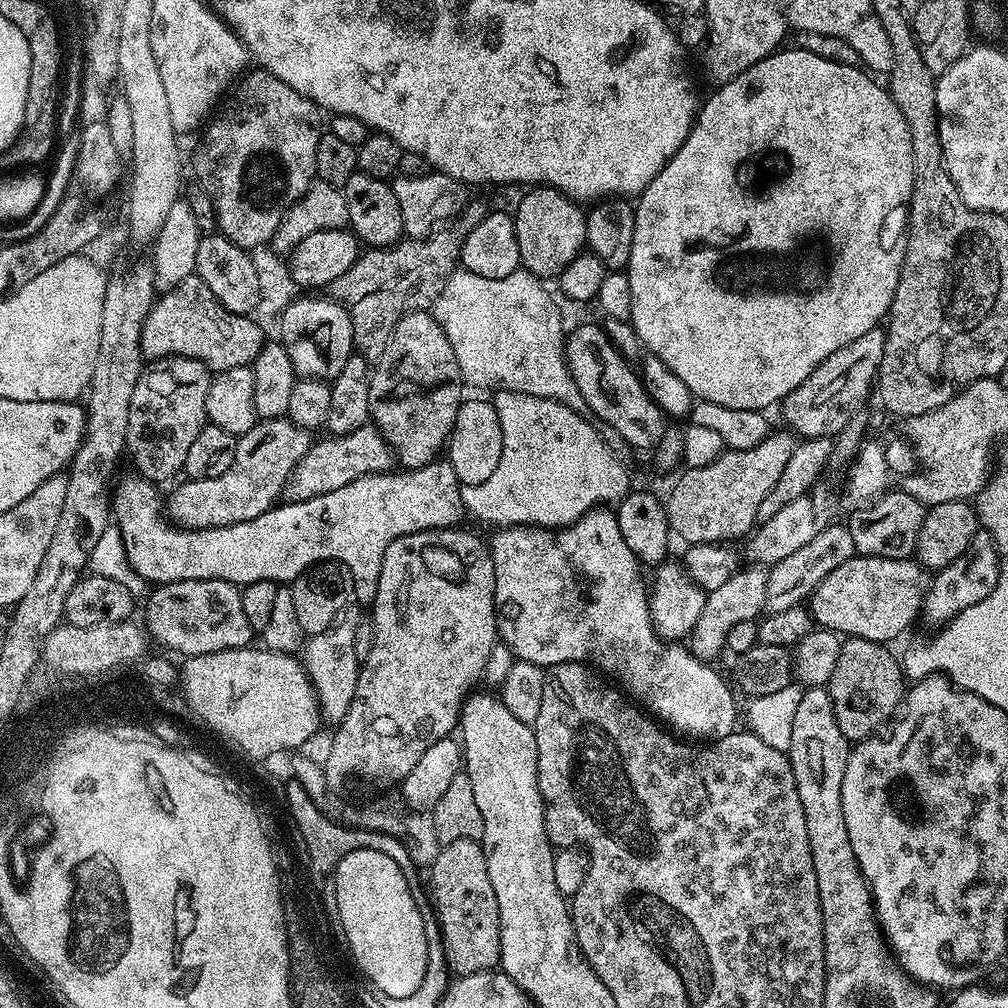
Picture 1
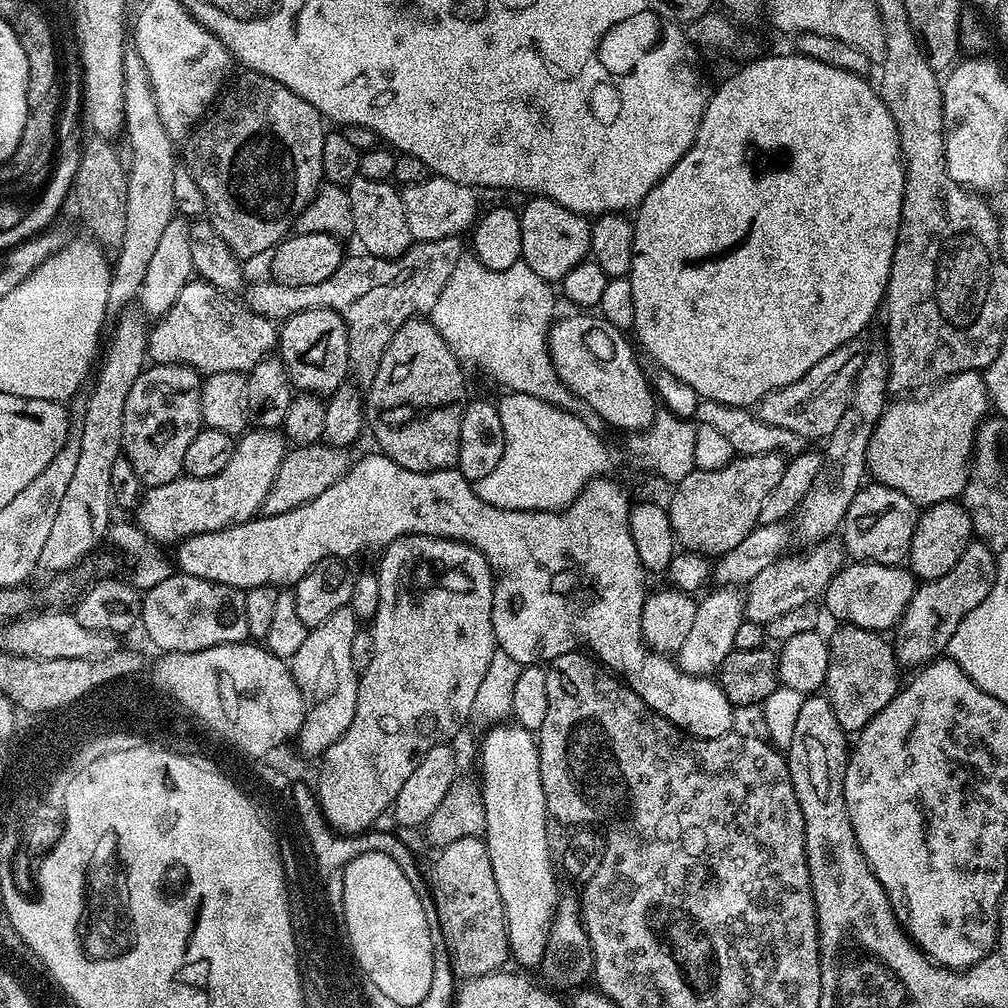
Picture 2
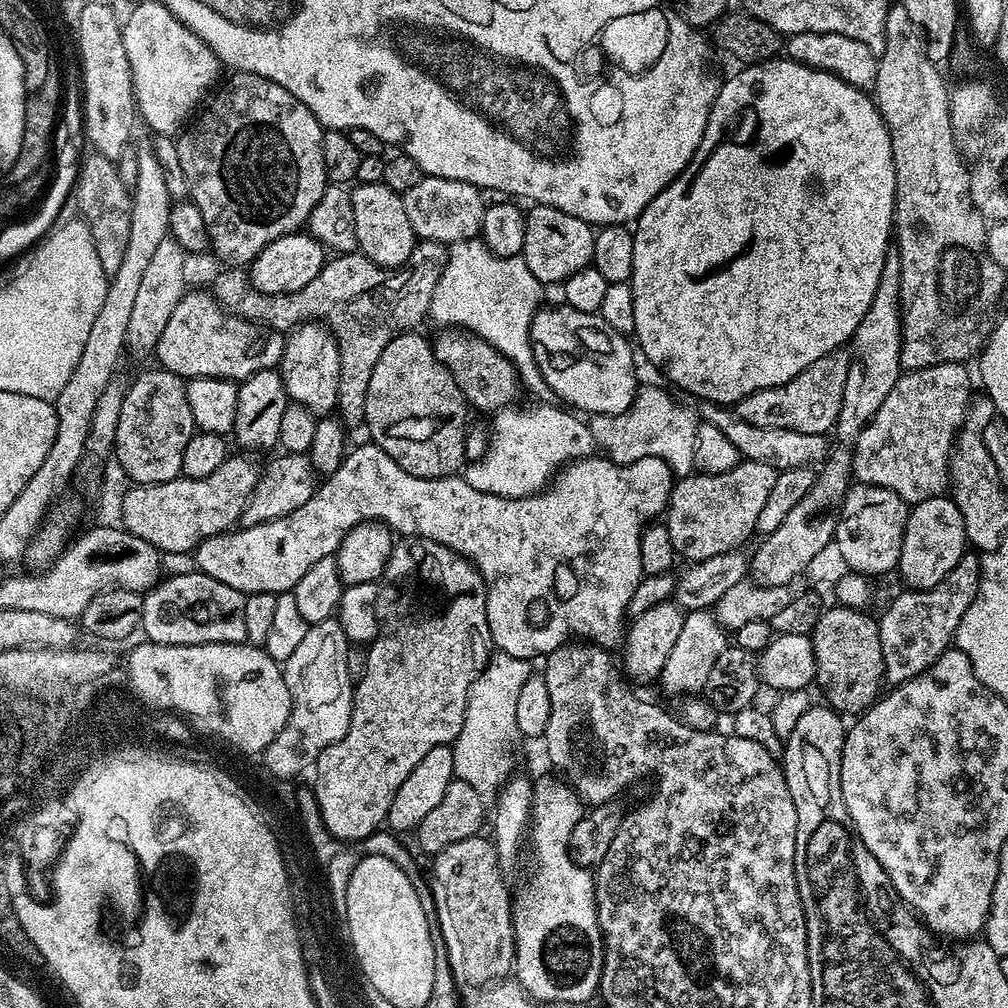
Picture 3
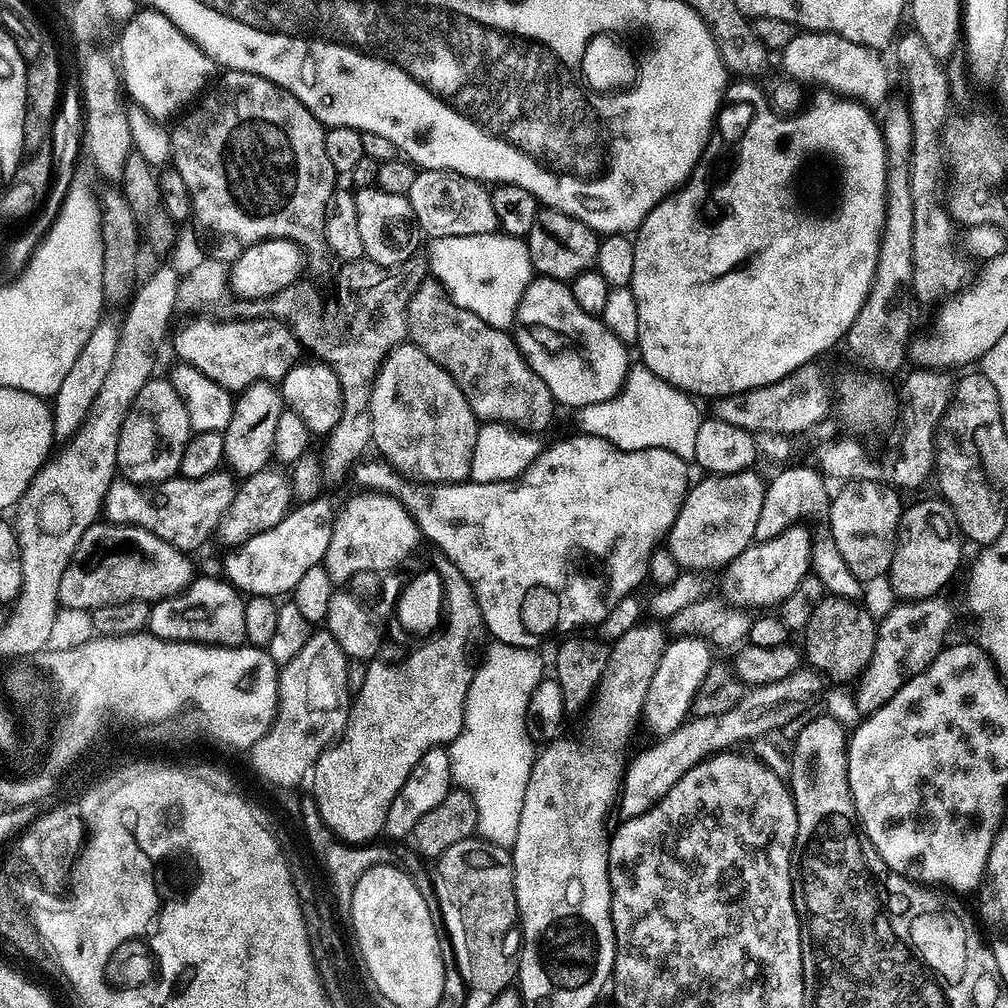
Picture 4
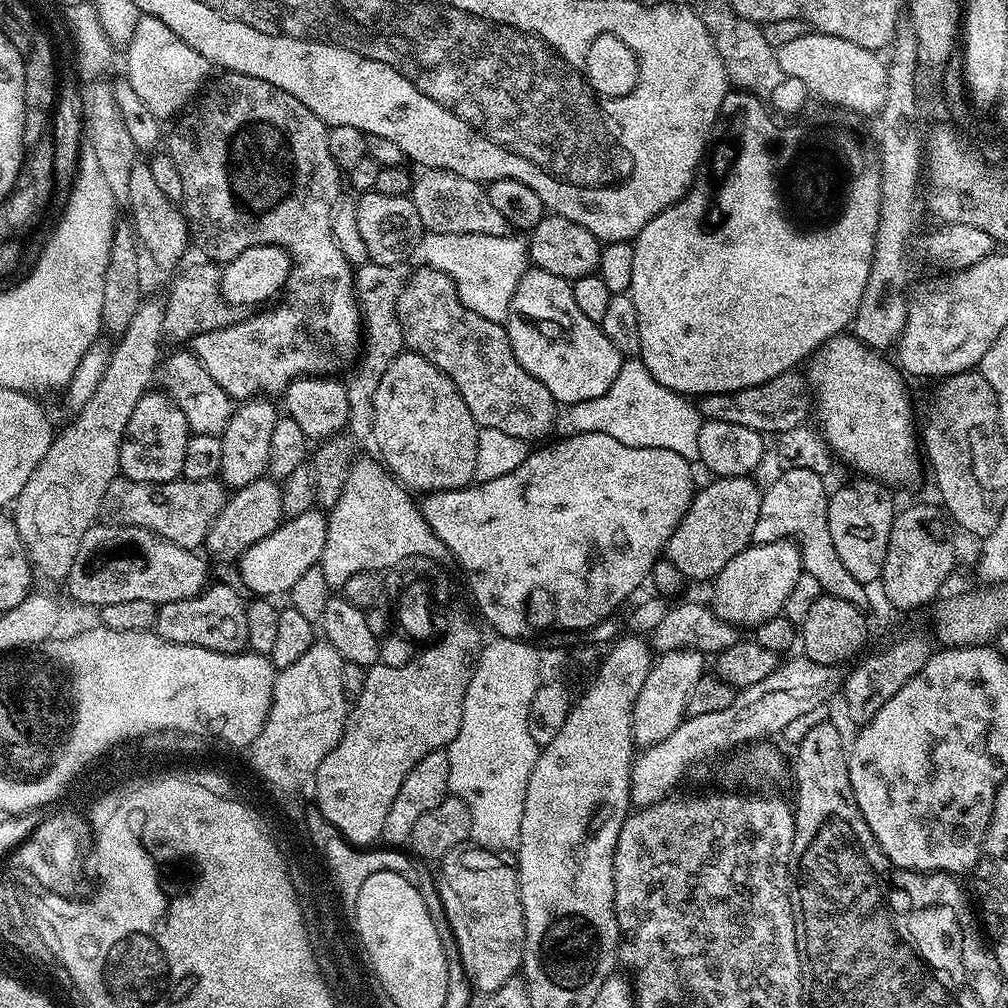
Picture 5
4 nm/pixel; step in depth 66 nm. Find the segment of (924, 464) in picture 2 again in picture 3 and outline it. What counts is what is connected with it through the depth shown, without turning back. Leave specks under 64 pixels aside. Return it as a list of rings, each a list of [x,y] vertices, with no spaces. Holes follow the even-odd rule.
[[[935,364],[900,375],[898,382],[894,382],[894,390],[886,394],[886,402],[878,406],[852,448],[852,472],[859,483],[894,490],[894,494],[901,496],[910,506],[926,498],[945,495],[950,484],[950,461],[956,447],[956,435],[964,424],[968,405],[974,399],[972,380],[966,369],[964,364]]]

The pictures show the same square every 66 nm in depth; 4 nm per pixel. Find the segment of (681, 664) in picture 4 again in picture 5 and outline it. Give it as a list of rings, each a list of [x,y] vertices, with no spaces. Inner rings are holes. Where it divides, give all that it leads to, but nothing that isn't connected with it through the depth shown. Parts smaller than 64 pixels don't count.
[[[681,650],[665,652],[653,663],[646,678],[646,686],[642,686],[638,698],[632,704],[632,738],[637,745],[648,746],[674,734],[684,716],[690,690],[694,690],[694,682],[705,675],[704,660],[706,656],[703,652]]]

